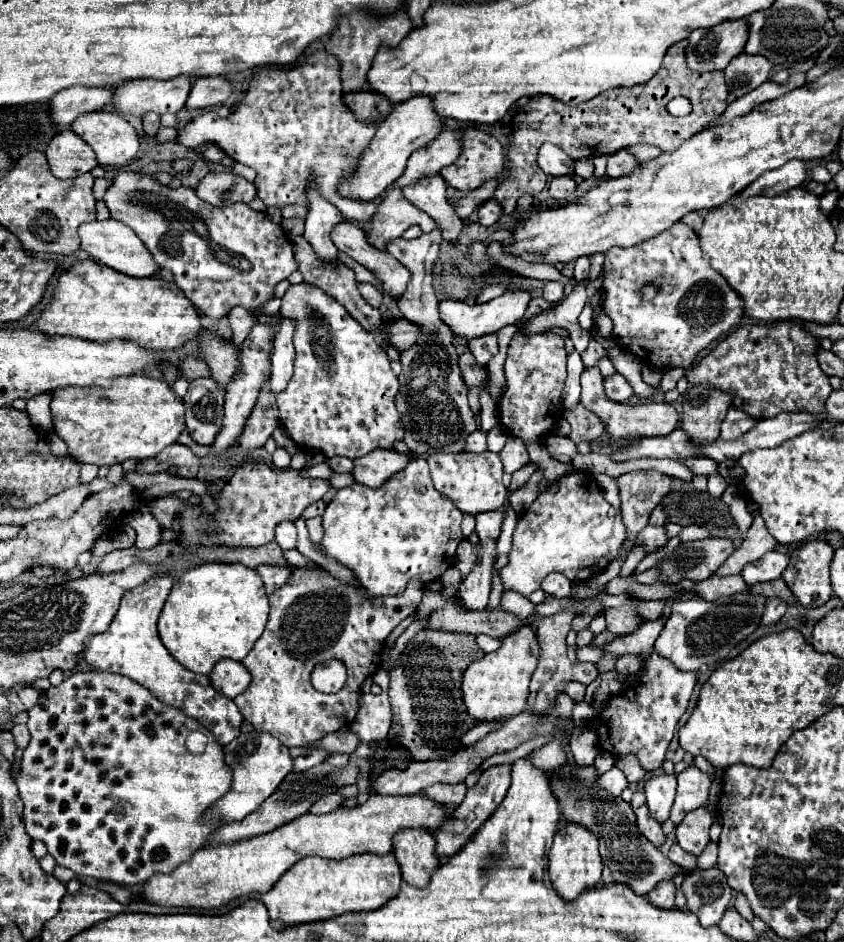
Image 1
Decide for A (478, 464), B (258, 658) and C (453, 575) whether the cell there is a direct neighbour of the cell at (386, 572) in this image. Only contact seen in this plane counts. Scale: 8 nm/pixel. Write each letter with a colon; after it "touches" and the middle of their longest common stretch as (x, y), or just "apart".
A: touches (440, 491)
B: touches (392, 594)
C: touches (446, 570)

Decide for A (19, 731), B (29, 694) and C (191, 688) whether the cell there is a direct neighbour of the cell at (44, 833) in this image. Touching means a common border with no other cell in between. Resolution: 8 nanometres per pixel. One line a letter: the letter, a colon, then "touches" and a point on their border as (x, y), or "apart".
A: touches (29, 735)
B: touches (36, 702)
C: touches (162, 701)

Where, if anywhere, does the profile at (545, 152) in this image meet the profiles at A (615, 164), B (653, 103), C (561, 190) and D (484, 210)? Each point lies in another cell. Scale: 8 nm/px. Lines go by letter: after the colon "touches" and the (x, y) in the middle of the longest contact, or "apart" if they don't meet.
A: apart
B: touches (555, 145)
C: touches (561, 175)
D: apart

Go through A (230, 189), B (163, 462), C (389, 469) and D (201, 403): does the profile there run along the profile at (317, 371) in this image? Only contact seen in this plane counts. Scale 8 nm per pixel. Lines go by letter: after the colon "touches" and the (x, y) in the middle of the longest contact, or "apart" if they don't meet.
A: apart
B: apart
C: touches (373, 449)
D: apart

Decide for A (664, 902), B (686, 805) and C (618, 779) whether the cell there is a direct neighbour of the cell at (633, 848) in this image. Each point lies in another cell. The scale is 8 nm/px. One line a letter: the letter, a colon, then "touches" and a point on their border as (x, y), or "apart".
A: touches (658, 884)
B: apart
C: touches (605, 790)

